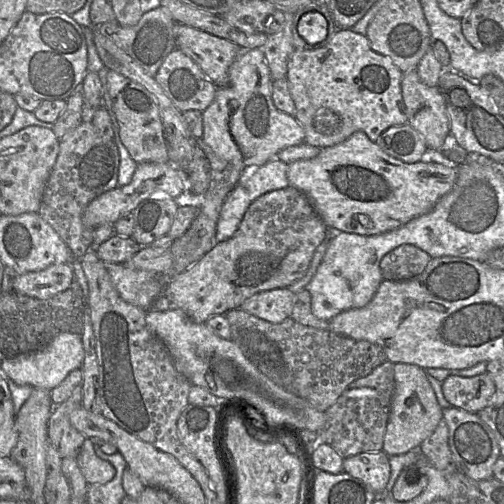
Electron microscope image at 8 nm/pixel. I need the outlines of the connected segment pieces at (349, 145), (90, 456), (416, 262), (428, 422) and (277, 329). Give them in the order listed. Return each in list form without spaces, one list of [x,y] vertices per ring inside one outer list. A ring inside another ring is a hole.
[[[357,131],[345,141],[321,149],[315,158],[292,162],[288,165],[287,176],[290,186],[306,194],[328,228],[372,236],[395,230],[432,210],[437,201],[452,189],[457,166],[423,161],[405,163],[385,153],[364,132]]]
[[[89,438],[84,440],[76,460],[88,484],[105,484],[115,475],[115,468],[95,454]]]
[[[402,244],[383,256],[380,261],[382,278],[403,281],[420,275],[431,261],[431,256],[411,244]]]
[[[394,364],[394,391],[392,395],[389,418],[384,435],[383,451],[388,456],[401,455],[413,449],[419,449],[421,443],[428,438],[443,420],[443,409],[439,405],[435,393],[428,381],[426,371],[413,364]]]
[[[240,308],[228,311],[225,317],[230,325],[231,340],[262,374],[287,392],[306,399],[321,412],[332,406],[352,382],[367,376],[387,360],[383,348],[377,344],[338,335],[330,330],[305,326],[291,317],[273,324]]]

